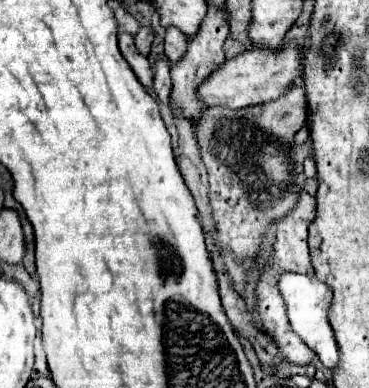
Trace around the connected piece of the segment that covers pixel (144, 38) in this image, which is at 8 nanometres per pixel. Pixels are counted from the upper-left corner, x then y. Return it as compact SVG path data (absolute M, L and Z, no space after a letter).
M142 27L142 29L136 33L134 41L136 41L136 49L140 51L140 55L148 57L148 53L150 53L150 45L152 45L152 33L150 33L150 29Z

